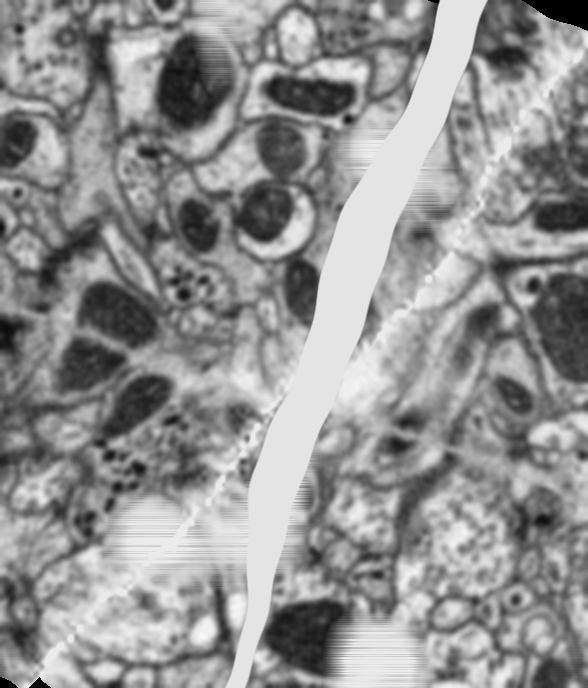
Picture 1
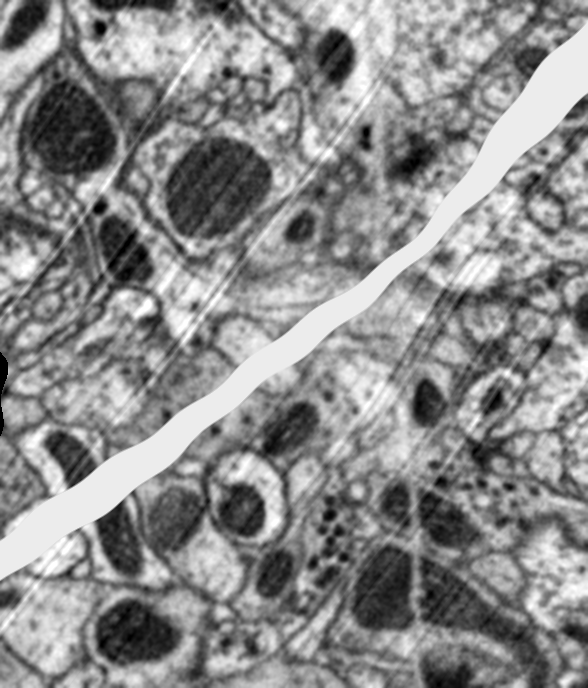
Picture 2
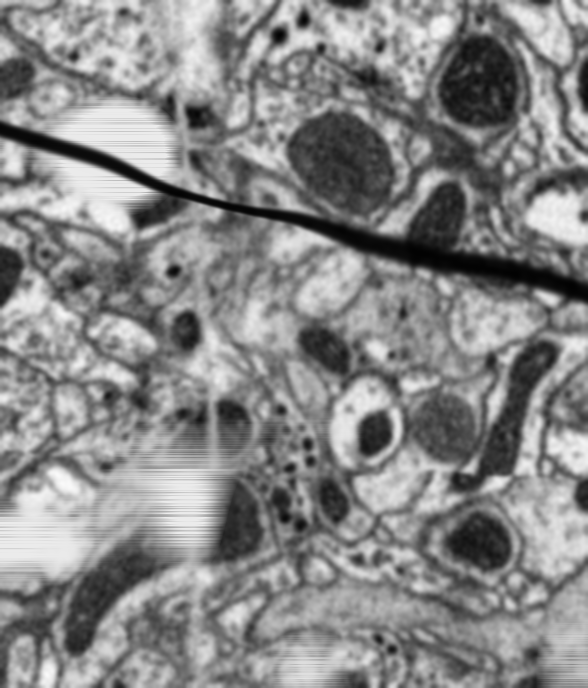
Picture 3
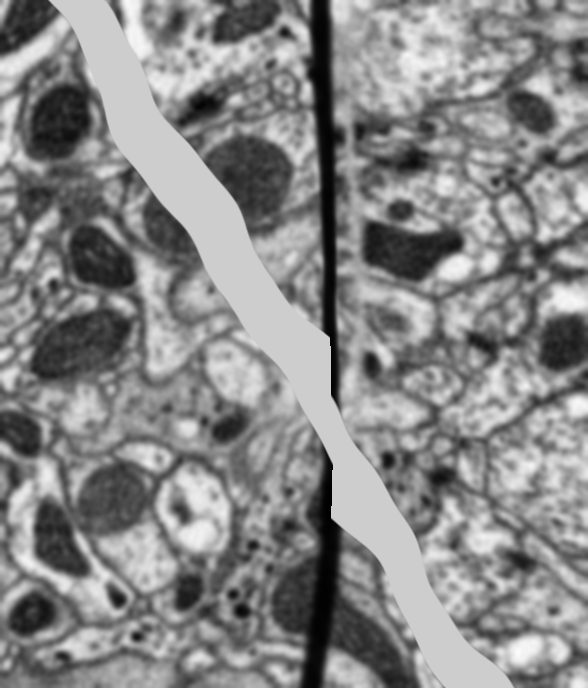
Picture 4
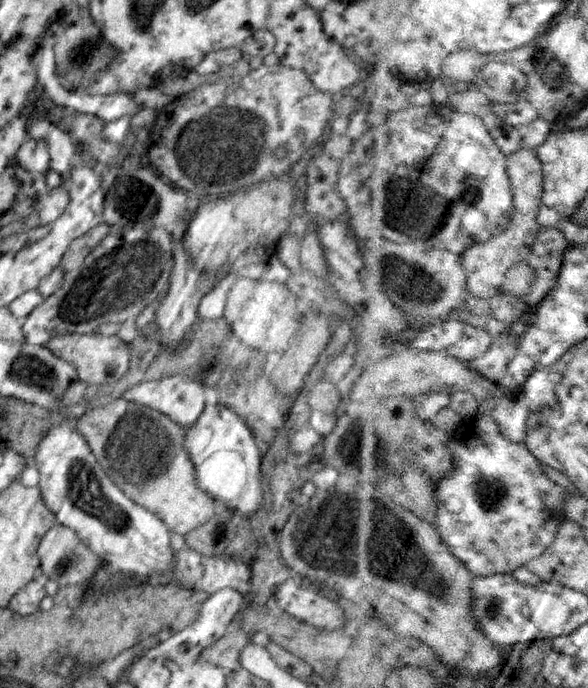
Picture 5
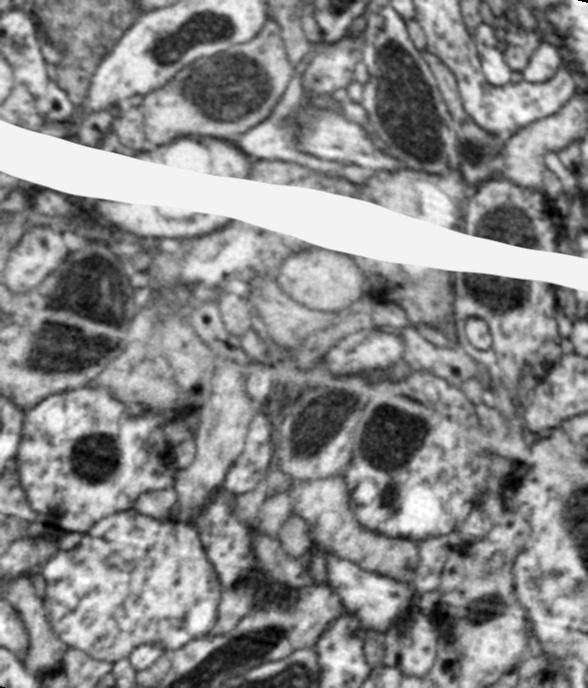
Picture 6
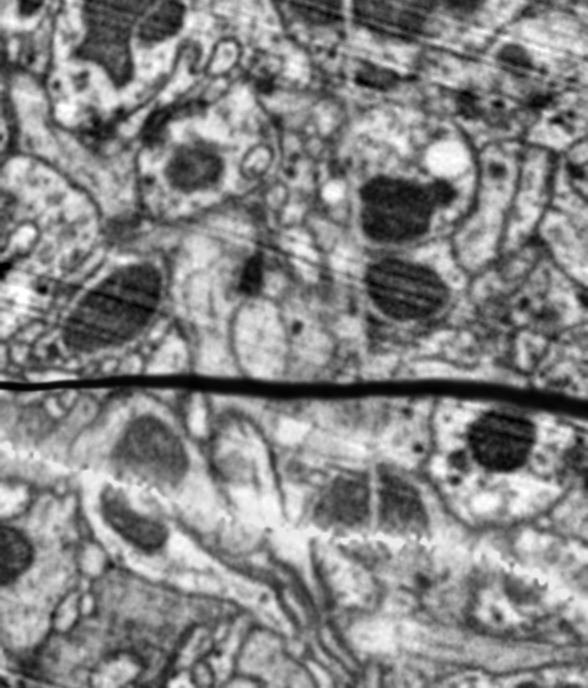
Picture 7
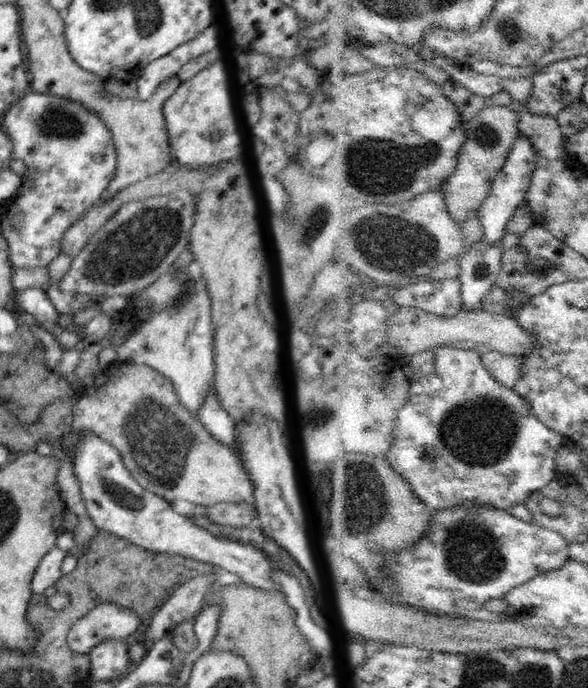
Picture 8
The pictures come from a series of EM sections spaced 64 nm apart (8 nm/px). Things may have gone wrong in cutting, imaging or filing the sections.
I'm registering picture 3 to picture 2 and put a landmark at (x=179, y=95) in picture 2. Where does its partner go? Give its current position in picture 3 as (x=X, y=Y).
(x=370, y=62)

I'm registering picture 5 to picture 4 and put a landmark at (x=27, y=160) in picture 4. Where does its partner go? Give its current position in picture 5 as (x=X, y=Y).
(x=55, y=102)

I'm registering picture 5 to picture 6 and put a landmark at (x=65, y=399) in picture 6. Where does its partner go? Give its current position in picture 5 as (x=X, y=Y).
(x=446, y=533)

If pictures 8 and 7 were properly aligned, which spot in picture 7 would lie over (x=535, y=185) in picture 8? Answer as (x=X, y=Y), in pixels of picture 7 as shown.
(x=544, y=219)

